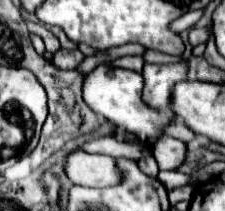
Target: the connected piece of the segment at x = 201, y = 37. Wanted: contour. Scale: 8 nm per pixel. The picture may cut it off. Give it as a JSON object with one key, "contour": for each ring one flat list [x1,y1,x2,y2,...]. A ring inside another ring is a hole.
{"contour":[[191,28,191,30,189,30,189,44,191,44,191,46,205,44,207,38,209,38,209,30,207,30,207,28]]}

